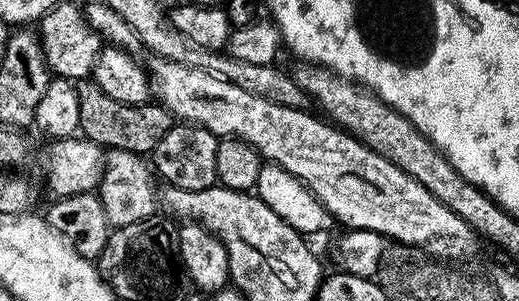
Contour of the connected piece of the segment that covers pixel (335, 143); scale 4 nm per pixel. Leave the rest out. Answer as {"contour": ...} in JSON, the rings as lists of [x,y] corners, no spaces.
{"contour":[[[152,55],[149,60],[151,61],[146,61],[145,67],[149,73],[154,99],[168,108],[176,121],[200,124],[217,137],[234,138],[253,145],[264,161],[289,170],[289,174],[299,179],[325,206],[332,221],[339,223],[340,220],[344,229],[369,230],[388,241],[396,240],[399,246],[410,246],[416,250],[424,248],[428,257],[438,258],[443,262],[459,262],[462,256],[474,254],[477,235],[469,222],[465,222],[465,218],[453,214],[453,210],[449,210],[449,206],[429,194],[429,190],[425,190],[425,186],[421,186],[417,178],[405,174],[405,170],[398,168],[392,160],[381,158],[381,154],[377,154],[372,148],[365,146],[362,140],[344,132],[342,128],[318,115],[310,116],[310,111],[267,101],[243,90],[241,86],[235,86],[225,77],[206,72],[205,69],[179,65],[156,55]]]}

